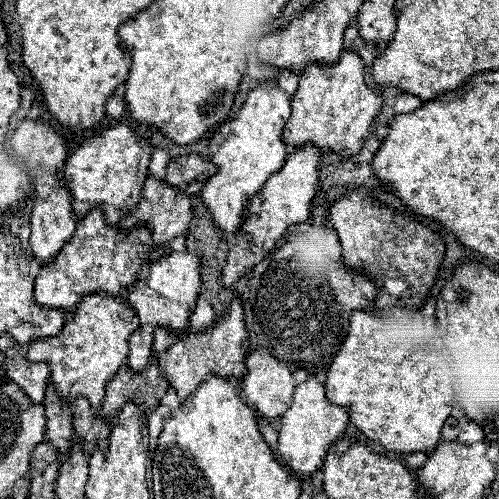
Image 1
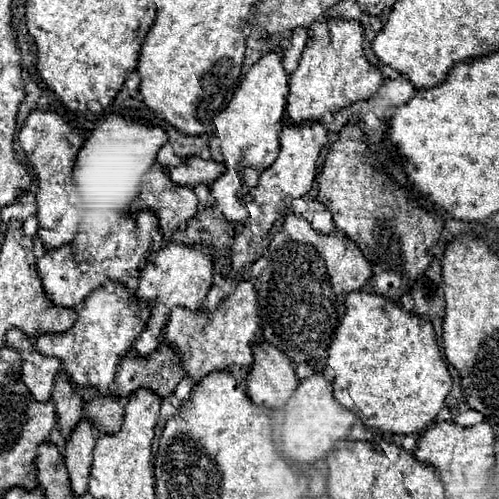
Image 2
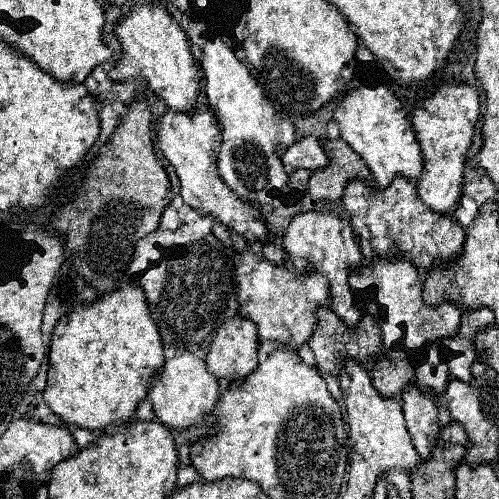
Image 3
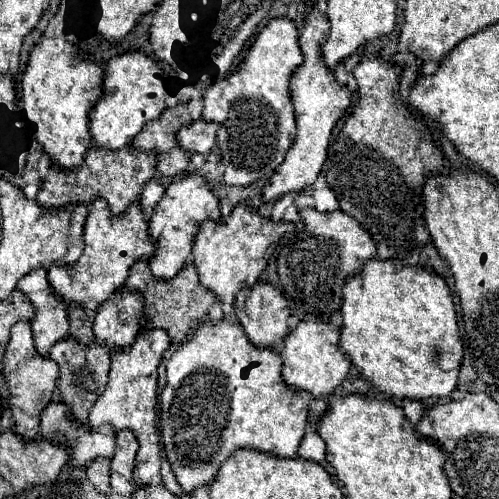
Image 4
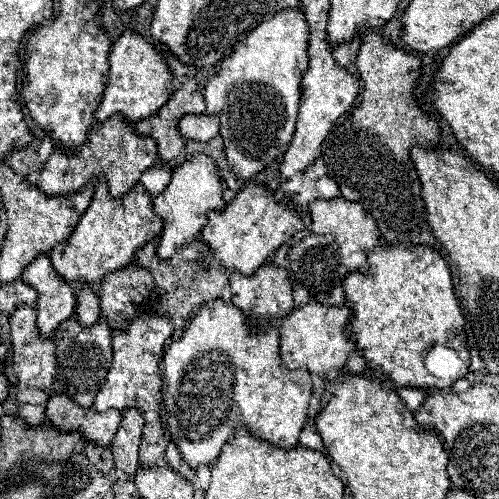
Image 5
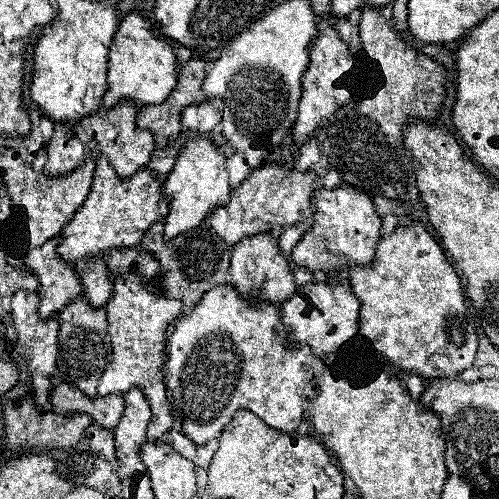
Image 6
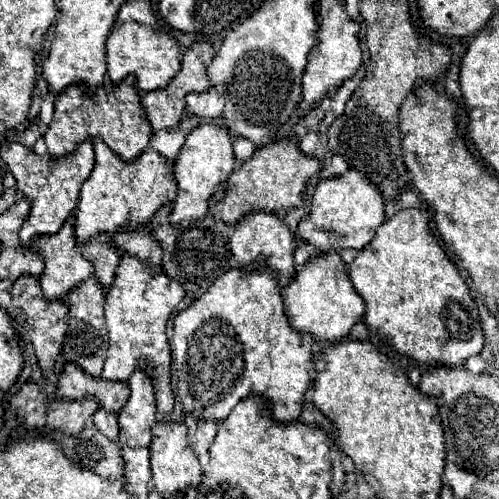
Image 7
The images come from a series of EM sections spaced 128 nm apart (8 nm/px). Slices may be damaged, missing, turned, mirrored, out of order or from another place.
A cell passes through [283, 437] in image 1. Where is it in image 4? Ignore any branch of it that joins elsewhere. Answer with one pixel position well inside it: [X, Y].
[313, 362]

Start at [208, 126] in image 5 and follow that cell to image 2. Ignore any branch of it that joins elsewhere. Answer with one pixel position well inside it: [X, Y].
[194, 170]

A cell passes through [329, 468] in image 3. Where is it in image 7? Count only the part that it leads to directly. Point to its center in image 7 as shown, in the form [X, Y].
[235, 341]

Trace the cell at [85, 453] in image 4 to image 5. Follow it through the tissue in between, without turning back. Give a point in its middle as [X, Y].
[62, 412]

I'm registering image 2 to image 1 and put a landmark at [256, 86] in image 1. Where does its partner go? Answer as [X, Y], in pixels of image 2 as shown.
[251, 78]

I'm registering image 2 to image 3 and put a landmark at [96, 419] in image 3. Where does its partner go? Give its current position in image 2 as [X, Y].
[397, 411]

